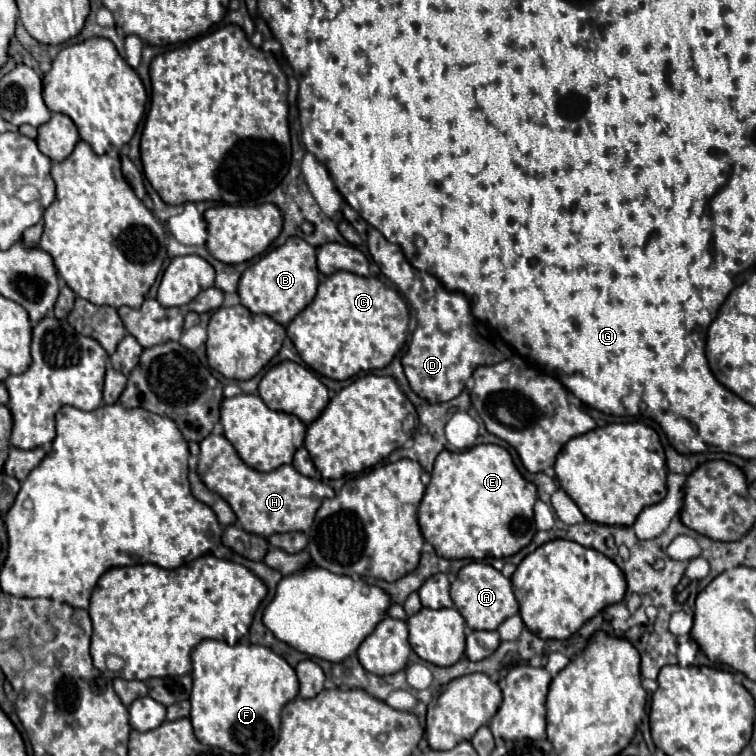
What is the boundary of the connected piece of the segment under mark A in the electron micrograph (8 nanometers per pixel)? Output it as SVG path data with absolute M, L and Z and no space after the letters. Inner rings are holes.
M484 562L466 564L450 586L454 608L462 614L468 628L472 630L496 630L506 618L518 614L518 602L514 598L510 578L502 576L496 568Z

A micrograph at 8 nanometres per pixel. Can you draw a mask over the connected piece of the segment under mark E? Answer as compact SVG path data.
M480 444L464 452L438 454L430 484L418 508L418 524L426 542L448 560L508 558L530 544L534 526L536 486L512 462L506 448Z

